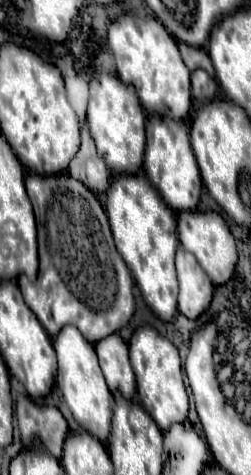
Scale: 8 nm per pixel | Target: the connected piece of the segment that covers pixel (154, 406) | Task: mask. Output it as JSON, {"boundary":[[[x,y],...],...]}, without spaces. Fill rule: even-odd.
{"boundary":[[[151,325],[139,327],[129,341],[129,357],[137,375],[137,393],[145,411],[155,419],[161,431],[167,431],[173,423],[183,423],[189,411],[189,397],[181,375],[181,357],[177,347],[163,337]]]}

